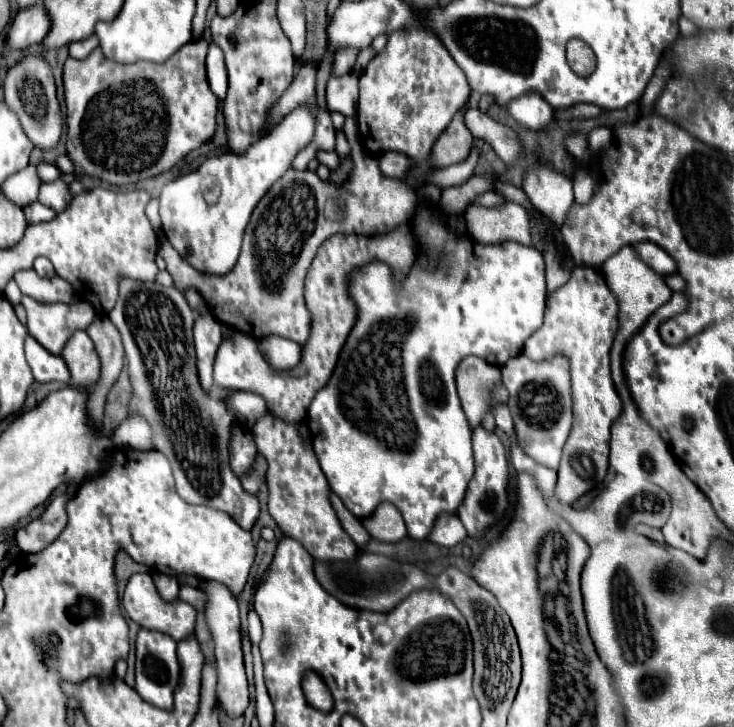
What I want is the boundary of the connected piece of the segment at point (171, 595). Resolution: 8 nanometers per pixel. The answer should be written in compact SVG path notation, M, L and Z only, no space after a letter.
M154 573L152 575L155 586L165 601L173 601L179 596L179 583L177 577Z

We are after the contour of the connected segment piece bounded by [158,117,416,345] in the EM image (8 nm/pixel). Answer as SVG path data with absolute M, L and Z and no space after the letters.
M354 117L346 119L344 135L352 143L354 169L350 179L338 187L318 179L312 171L286 171L252 211L244 233L240 259L230 275L200 275L194 271L162 237L158 255L164 257L174 287L180 293L196 289L206 301L210 313L226 327L246 333L254 339L280 335L304 345L310 337L312 315L304 301L304 277L318 247L336 233L384 235L402 223L408 223L416 209L416 193L406 191L400 179L386 179L378 169L378 159L368 155L358 141Z

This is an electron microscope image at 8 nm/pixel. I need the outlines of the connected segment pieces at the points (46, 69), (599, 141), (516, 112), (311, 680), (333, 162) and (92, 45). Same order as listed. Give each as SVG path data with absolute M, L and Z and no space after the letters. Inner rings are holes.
M26 55L22 61L8 69L4 81L4 101L16 111L26 135L40 149L52 149L62 133L62 113L56 99L56 85L52 77L52 69L44 57Z
M596 127L588 135L588 141L590 141L590 149L592 151L600 151L610 141L610 129L608 127Z
M534 93L510 103L508 113L520 125L534 129L534 131L544 129L552 121L552 107L540 95L534 95Z
M306 673L302 679L302 691L306 701L320 711L330 711L332 709L332 695L326 687L326 683L316 675L316 673Z
M318 153L318 161L326 165L330 171L336 171L340 167L340 157L338 153Z
M90 35L90 37L84 39L84 41L70 43L70 55L72 55L74 59L86 59L96 47L98 47L98 37L96 37L96 35Z

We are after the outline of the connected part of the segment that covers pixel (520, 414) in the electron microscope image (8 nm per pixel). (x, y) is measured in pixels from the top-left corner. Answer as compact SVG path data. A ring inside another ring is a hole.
M518 355L500 367L502 383L510 393L508 409L514 417L516 435L520 447L538 463L558 469L562 447L572 427L572 389L570 389L570 365L562 355L534 363L524 355Z

